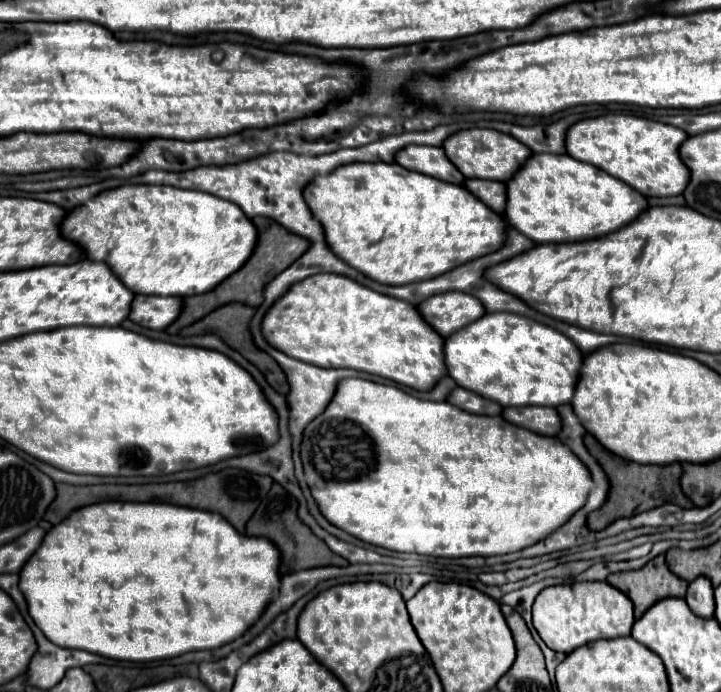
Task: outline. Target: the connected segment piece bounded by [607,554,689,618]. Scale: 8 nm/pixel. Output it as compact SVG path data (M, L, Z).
M663 554L649 560L641 570L609 574L607 582L631 598L635 604L635 618L641 618L657 600L669 596L683 598L689 586L687 580L681 580L667 568Z

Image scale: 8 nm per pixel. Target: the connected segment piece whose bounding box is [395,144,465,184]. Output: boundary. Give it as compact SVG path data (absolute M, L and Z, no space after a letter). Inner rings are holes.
M405 146L395 154L395 162L407 170L421 172L449 184L461 184L465 180L463 174L449 162L445 152L437 146Z

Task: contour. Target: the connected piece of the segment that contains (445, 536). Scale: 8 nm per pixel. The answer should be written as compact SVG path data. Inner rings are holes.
M345 378L337 384L337 390L327 404L325 412L319 414L313 422L307 424L303 430L303 442L301 442L301 462L307 476L307 484L311 488L311 496L319 506L319 512L337 528L345 530L347 534L361 538L363 542L369 542L373 546L381 546L387 550L397 552L417 552L425 556L443 556L443 558L463 558L463 556L477 556L477 552L491 552L491 556L517 552L519 548L527 548L529 544L535 544L545 536L545 532L553 532L553 528L559 528L569 520L577 508L589 498L589 472L565 448L557 438L537 436L525 428L517 428L509 422L505 422L501 416L477 416L469 414L461 408L455 408L447 402L431 402L431 400L419 400L397 386L377 384L363 378Z

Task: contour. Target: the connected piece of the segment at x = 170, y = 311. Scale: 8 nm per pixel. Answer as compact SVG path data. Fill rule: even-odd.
M135 296L129 320L151 330L165 330L181 312L181 300L173 296Z

